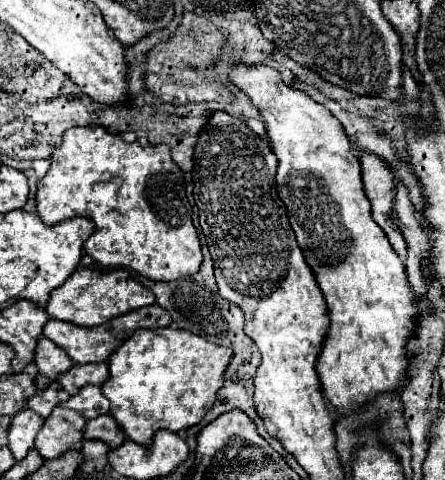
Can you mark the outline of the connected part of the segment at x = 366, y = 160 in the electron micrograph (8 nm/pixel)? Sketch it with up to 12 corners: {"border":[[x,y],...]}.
{"border":[[360,151],[372,219],[406,257],[406,241],[390,219],[394,177],[374,153]]}

